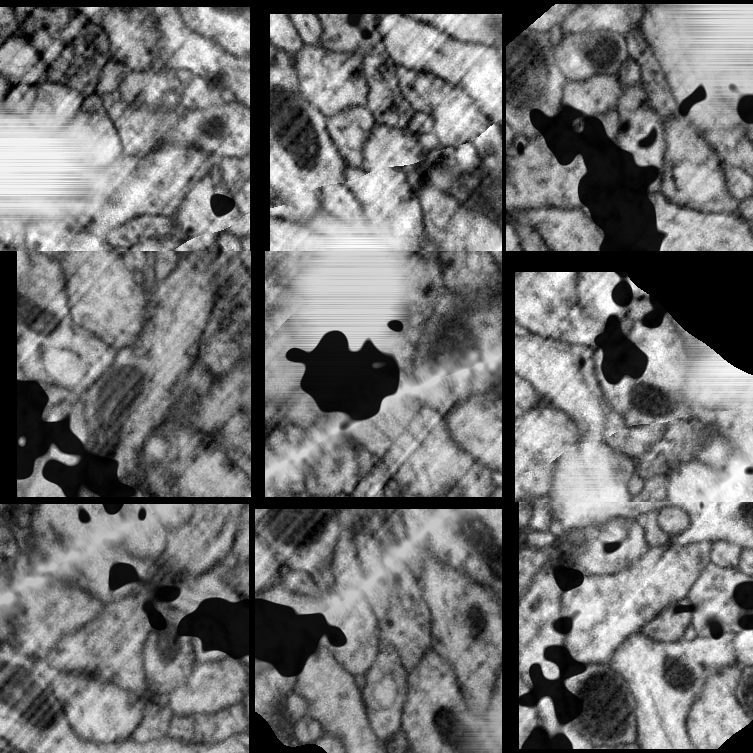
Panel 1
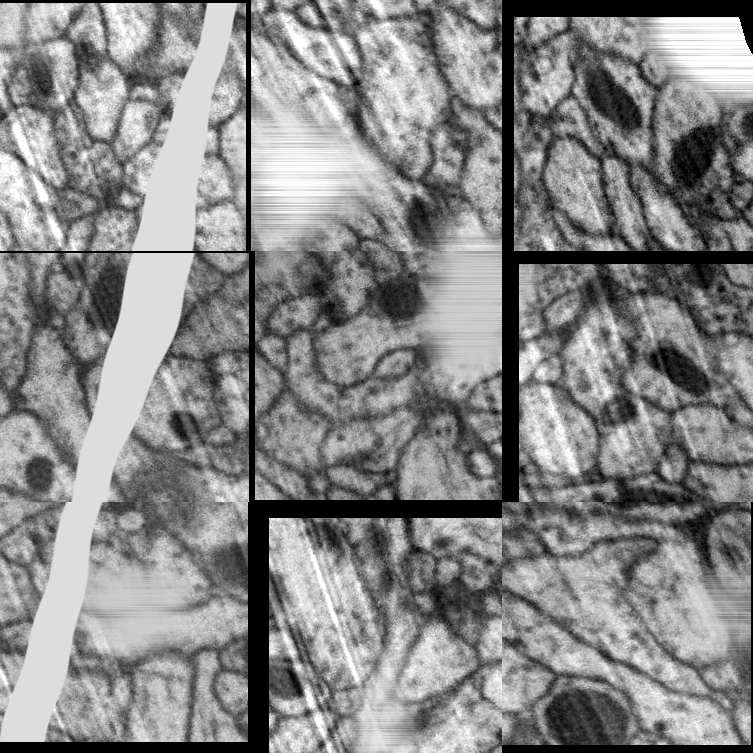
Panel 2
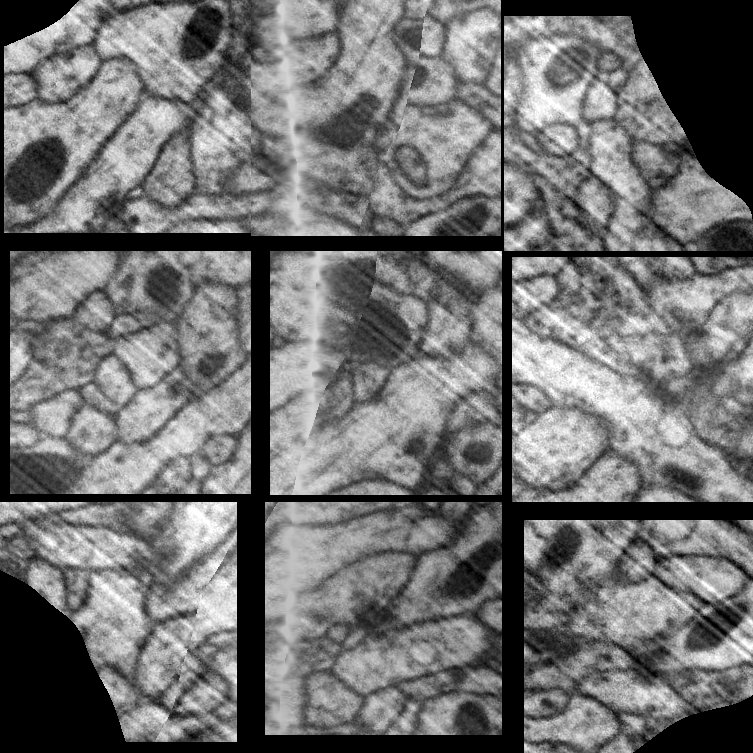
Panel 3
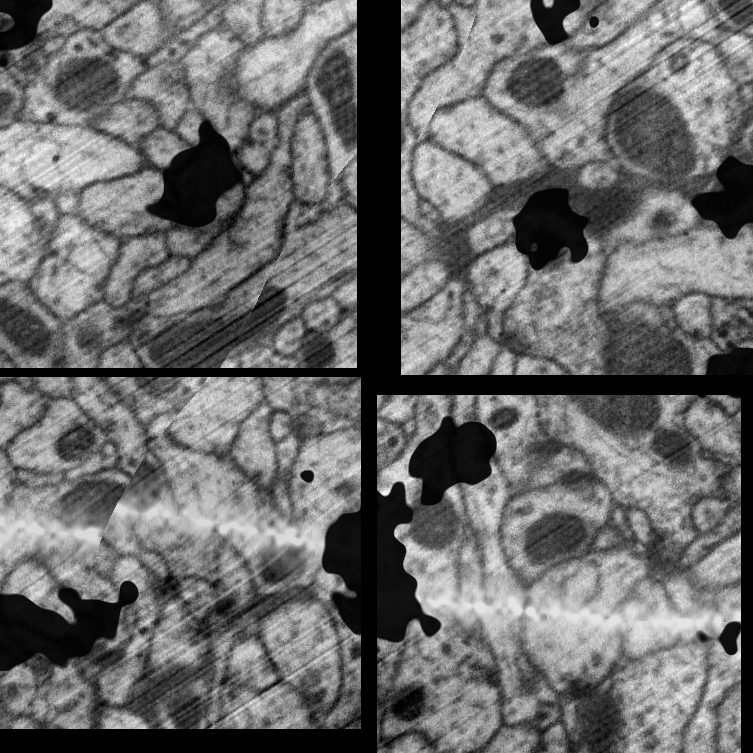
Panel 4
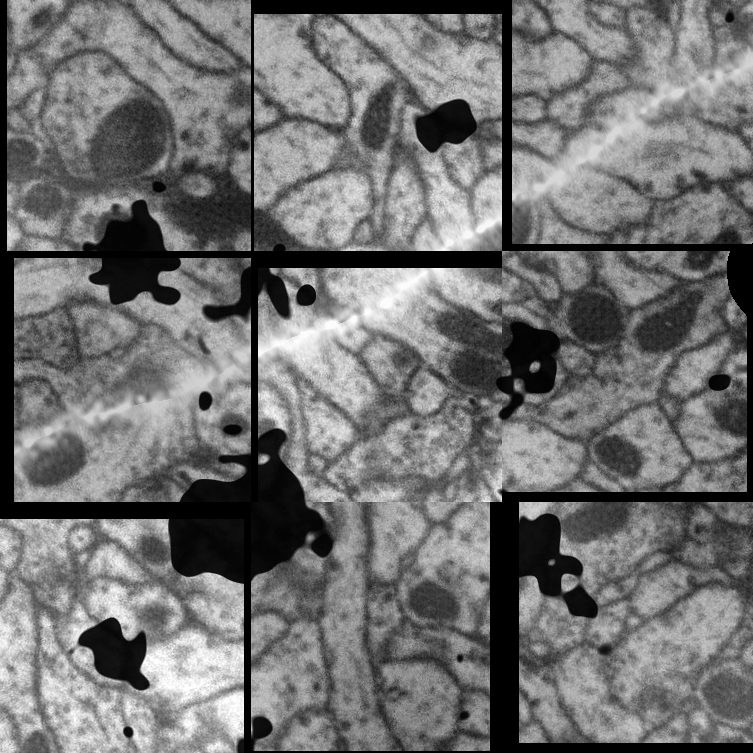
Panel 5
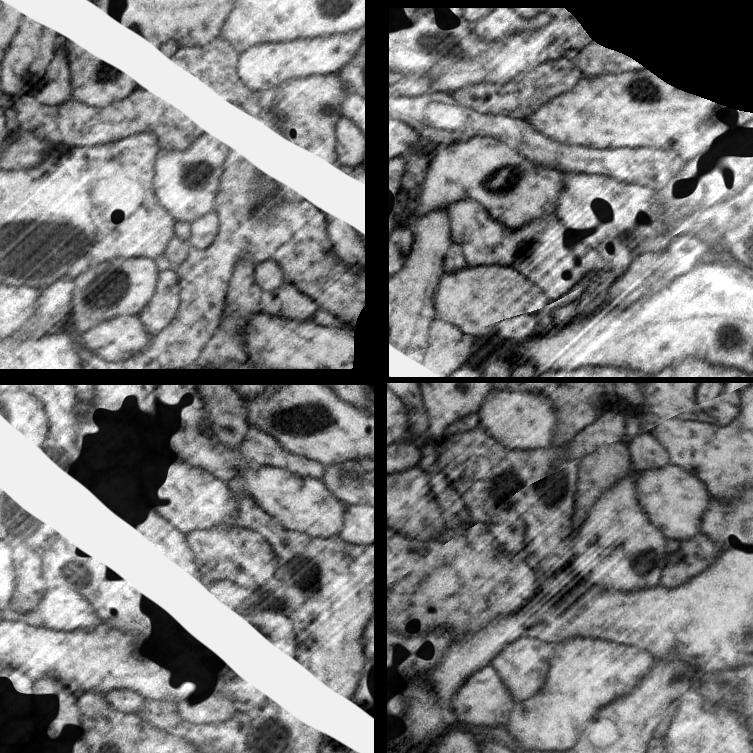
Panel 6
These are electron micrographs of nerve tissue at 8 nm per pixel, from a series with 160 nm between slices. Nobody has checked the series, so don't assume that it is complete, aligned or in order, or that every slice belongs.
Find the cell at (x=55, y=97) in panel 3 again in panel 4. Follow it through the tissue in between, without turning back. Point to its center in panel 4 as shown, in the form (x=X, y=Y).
(x=249, y=666)

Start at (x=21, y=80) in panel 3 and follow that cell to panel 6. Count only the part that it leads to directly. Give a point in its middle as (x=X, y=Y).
(x=483, y=700)

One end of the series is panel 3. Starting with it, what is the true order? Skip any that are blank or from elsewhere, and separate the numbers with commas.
3, 1, 2, 6, 5, 4

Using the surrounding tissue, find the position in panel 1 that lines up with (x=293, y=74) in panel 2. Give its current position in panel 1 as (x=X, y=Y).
(x=672, y=141)

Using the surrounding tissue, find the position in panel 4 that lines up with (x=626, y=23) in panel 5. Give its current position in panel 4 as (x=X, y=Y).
(x=107, y=40)

